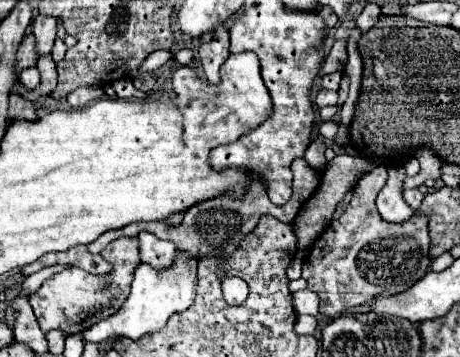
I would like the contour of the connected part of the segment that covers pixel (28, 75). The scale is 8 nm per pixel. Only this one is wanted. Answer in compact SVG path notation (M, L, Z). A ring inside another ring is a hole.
M37 67L23 69L23 73L19 73L19 81L23 83L25 89L35 89L39 85L39 71L37 71Z

